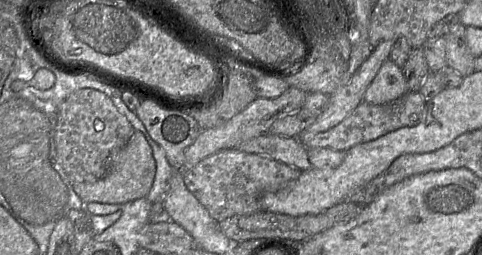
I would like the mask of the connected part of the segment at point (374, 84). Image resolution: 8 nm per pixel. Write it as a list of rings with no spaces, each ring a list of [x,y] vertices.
[[[386,60],[367,87],[363,100],[381,105],[396,100],[409,92],[402,68]]]

